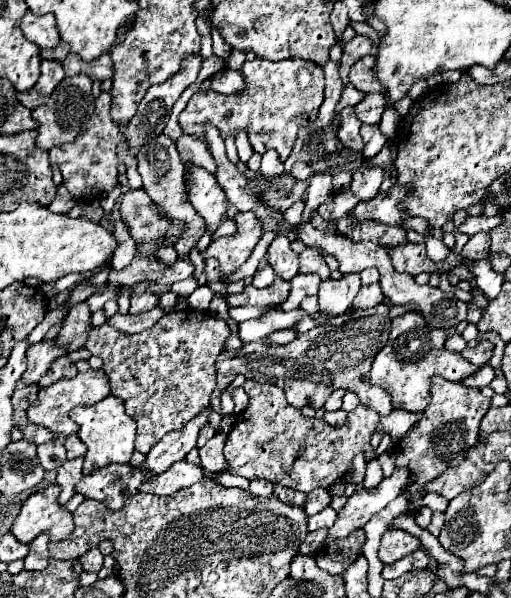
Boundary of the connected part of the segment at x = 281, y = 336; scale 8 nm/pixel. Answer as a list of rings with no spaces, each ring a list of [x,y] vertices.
[[[292,327],[288,331],[274,331],[272,335],[266,337],[268,345],[286,345],[292,343],[298,337],[298,331],[292,331]]]

